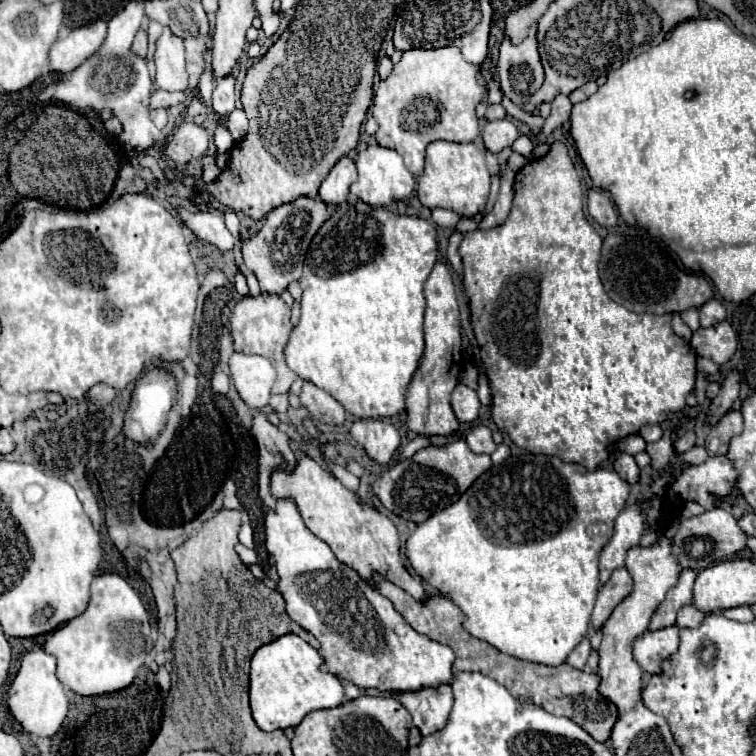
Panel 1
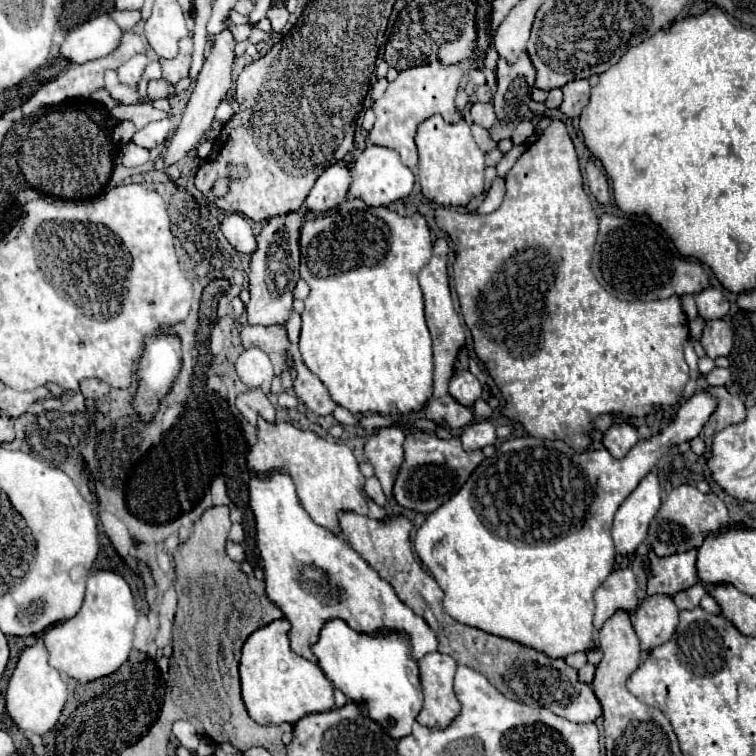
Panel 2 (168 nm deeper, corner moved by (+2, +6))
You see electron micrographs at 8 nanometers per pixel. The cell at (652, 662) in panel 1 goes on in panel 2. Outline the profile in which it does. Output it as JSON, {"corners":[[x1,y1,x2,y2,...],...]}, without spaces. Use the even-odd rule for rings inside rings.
{"corners":[[659,594,643,598,633,618,633,628,637,632,641,650,645,652,651,652,651,648,671,640,677,624,679,610,675,608,673,598]]}

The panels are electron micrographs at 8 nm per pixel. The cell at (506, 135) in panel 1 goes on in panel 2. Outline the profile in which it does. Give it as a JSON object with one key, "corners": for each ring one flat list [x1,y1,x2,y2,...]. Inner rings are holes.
{"corners":[[475,102,471,106,471,120,481,126,481,128,491,128,491,124,495,124,495,110,493,110,493,104,481,104,481,102]]}

